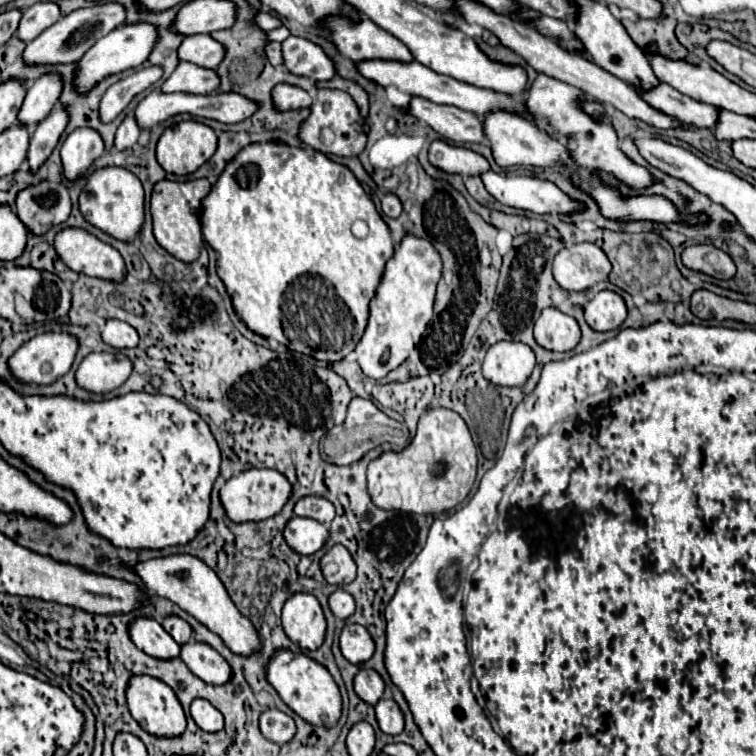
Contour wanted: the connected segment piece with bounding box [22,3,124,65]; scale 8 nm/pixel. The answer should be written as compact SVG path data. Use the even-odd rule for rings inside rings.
M94 3L86 9L72 11L68 17L58 19L46 31L42 31L34 41L26 43L22 59L26 65L58 65L58 63L76 63L80 57L104 35L124 23L124 7L118 3Z

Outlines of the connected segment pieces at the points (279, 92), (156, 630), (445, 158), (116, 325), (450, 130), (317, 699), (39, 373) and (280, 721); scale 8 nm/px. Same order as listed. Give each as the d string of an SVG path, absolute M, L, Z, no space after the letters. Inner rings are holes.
M280 83L272 89L272 101L276 111L292 111L292 109L302 109L312 105L312 99L304 89L286 83Z
M136 617L128 625L128 635L138 649L156 655L156 659L174 659L180 655L180 645L152 617Z
M440 139L430 143L428 161L430 161L430 165L438 167L440 171L458 173L458 175L482 175L490 169L488 161L482 155L478 155L466 147L456 147L456 145L444 143Z
M118 319L106 321L104 331L102 331L102 339L104 339L104 343L108 343L114 349L130 349L130 347L138 345L136 329L124 321L118 321Z
M412 97L408 103L408 115L430 125L438 135L454 143L480 143L484 141L482 119L470 111L452 105L434 105L426 99Z
M276 651L276 655L268 663L268 681L278 691L282 701L304 721L316 727L334 727L342 715L342 697L340 689L334 683L332 675L326 667L306 657L304 653L292 651Z
M42 333L16 349L16 353L8 359L8 369L24 385L50 385L70 371L76 351L78 351L78 341L72 335Z
M268 709L260 715L260 731L268 741L284 745L294 737L296 725L294 719L288 717L286 713L278 709Z

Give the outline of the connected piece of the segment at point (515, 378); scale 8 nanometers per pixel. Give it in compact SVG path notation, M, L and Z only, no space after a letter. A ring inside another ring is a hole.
M500 341L492 345L482 363L482 375L492 385L522 387L536 365L534 353L524 343Z

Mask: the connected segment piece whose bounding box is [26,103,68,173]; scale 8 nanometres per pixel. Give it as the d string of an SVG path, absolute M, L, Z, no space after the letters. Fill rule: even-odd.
M58 103L58 105L50 111L48 119L44 119L44 121L40 121L40 123L36 125L36 129L32 131L30 149L28 149L28 159L26 159L28 169L30 169L32 173L36 173L36 171L42 167L42 163L50 157L50 153L54 151L54 147L56 147L62 131L66 129L66 123L68 123L68 113L66 113L64 107Z

